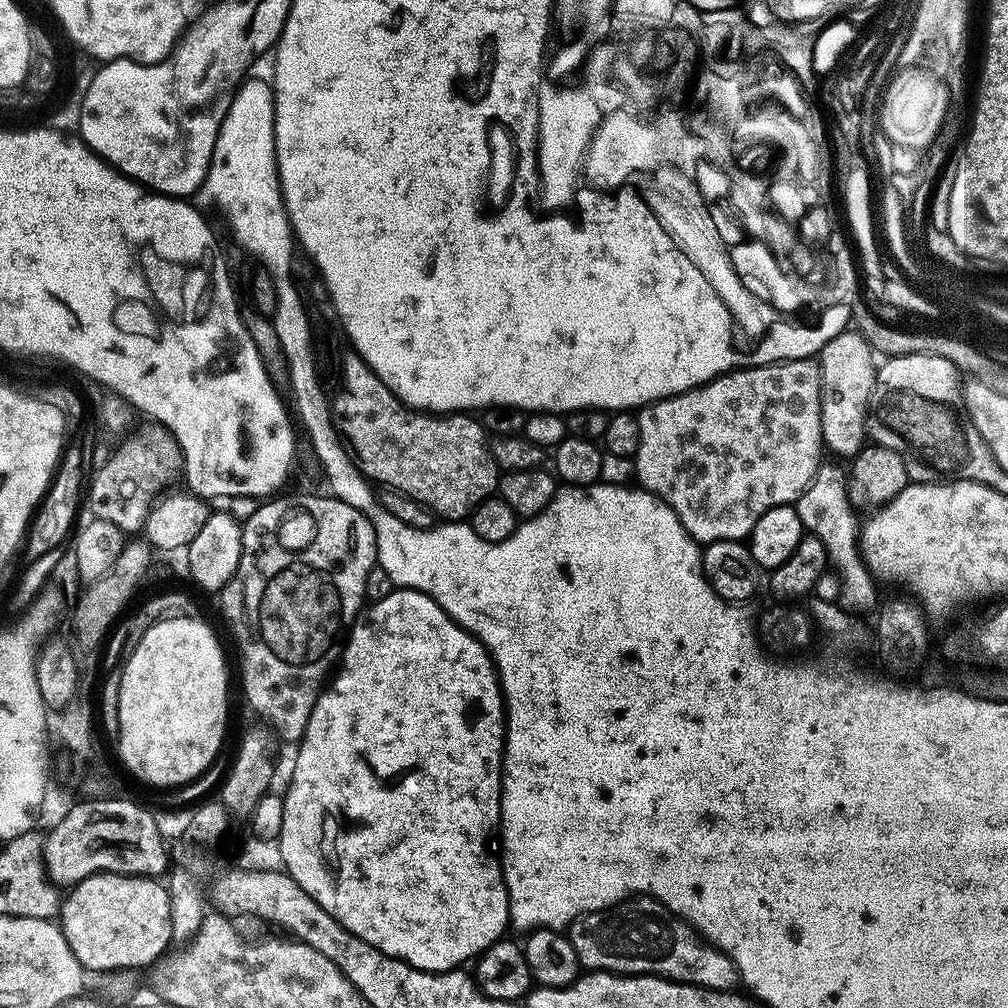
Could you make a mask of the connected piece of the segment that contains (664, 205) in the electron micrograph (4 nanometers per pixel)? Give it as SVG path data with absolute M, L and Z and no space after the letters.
M668 170L664 173L666 173L665 176L662 176L663 174L649 175L647 177L649 180L644 185L639 185L640 195L650 206L650 210L656 215L661 226L671 234L676 245L686 254L686 258L690 258L690 262L694 262L694 266L698 266L698 270L702 270L702 274L706 275L711 284L715 285L716 291L724 297L725 304L732 308L736 320L745 320L746 291L735 272L729 252L730 248L718 236L718 229L711 218L709 201L696 187L696 181L691 175L683 176L685 173L680 170Z

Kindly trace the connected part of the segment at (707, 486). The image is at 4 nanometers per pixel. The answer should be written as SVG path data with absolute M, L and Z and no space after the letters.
M815 359L788 360L777 364L762 365L760 367L742 368L739 371L726 372L717 376L709 384L703 384L700 388L691 388L677 396L671 396L665 400L657 400L638 412L638 430L640 441L634 457L636 462L635 479L639 487L645 492L653 492L659 500L665 500L678 514L682 526L694 537L696 543L707 546L719 540L743 541L751 537L758 518L766 510L783 504L795 505L796 499L810 486L814 474L821 466L822 457L826 449L822 438L822 418L820 417L820 365Z

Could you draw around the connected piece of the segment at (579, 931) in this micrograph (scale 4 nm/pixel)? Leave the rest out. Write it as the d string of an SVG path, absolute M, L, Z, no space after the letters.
M632 898L626 906L589 912L566 929L568 941L574 946L585 969L617 974L663 976L677 984L693 984L719 992L735 989L738 984L734 962L709 944L696 929L679 916L661 910L660 901Z

